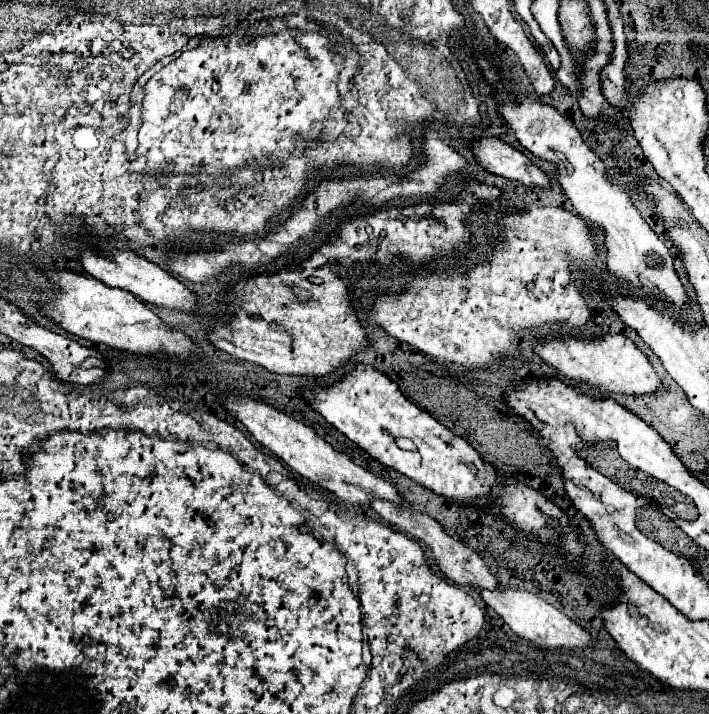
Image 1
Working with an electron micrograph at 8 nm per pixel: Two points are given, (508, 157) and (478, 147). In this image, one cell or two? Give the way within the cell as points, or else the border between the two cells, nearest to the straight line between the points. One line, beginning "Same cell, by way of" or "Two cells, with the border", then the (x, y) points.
Same cell, by way of (495, 153)

